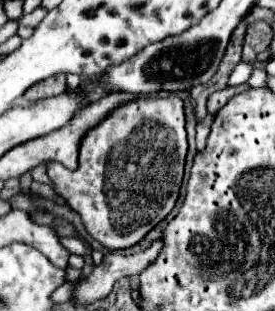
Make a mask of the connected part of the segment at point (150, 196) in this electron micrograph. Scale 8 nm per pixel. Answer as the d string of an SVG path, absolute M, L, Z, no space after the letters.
M171 93L167 97L137 99L119 107L97 127L93 127L81 141L77 171L69 171L61 163L51 161L47 163L47 173L55 185L55 193L81 215L81 221L87 227L89 235L97 239L103 247L117 251L137 245L155 225L159 225L173 211L179 199L185 157L187 131L183 101Z

